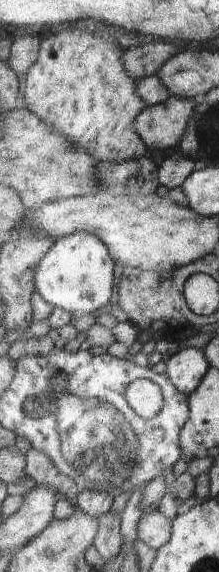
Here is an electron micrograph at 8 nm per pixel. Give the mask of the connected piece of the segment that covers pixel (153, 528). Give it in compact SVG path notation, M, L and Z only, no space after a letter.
M159 511L145 513L138 527L139 537L143 543L163 549L174 536L174 520L170 520Z

